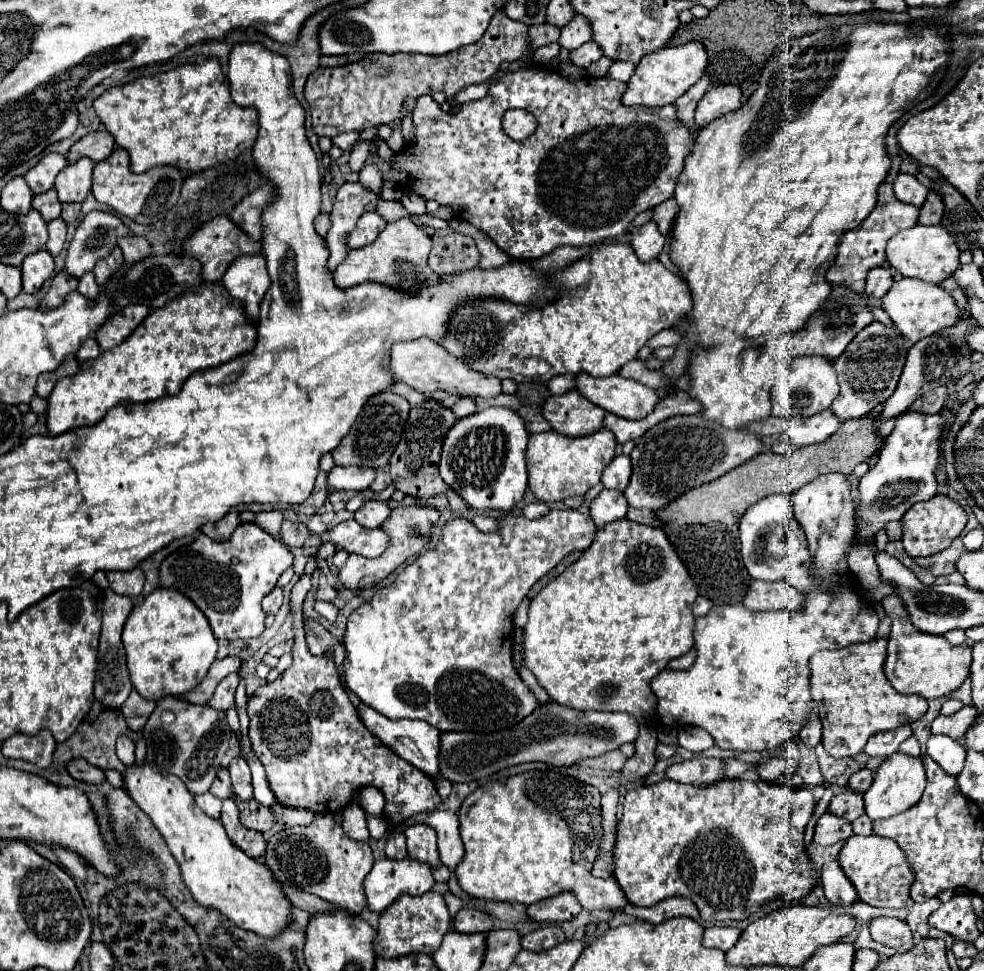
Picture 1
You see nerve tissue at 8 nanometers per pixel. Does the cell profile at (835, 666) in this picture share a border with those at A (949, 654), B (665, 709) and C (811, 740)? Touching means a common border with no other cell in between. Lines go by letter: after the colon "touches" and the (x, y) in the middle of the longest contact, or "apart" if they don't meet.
A: touches (892, 684)
B: touches (828, 649)
C: touches (821, 726)

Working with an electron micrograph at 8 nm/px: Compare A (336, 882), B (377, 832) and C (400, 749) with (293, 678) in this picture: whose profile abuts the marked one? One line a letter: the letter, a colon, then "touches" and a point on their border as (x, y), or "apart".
A: touches (323, 814)
B: touches (386, 822)
C: touches (391, 749)

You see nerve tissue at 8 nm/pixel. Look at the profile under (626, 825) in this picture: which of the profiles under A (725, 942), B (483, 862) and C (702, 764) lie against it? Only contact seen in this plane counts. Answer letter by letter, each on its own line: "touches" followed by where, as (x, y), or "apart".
A: touches (714, 924)
B: touches (620, 887)
C: touches (692, 783)

